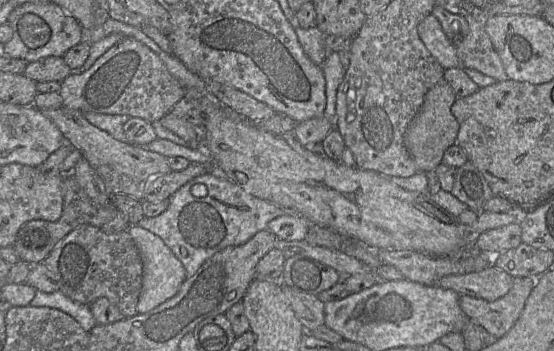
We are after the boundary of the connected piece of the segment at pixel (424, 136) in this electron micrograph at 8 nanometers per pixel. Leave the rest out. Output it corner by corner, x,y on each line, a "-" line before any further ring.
445,80
437,82
427,92
424,102
404,134
404,145
414,160
418,172
435,171
441,164
447,148
454,145
459,131
459,123
451,112
457,96

